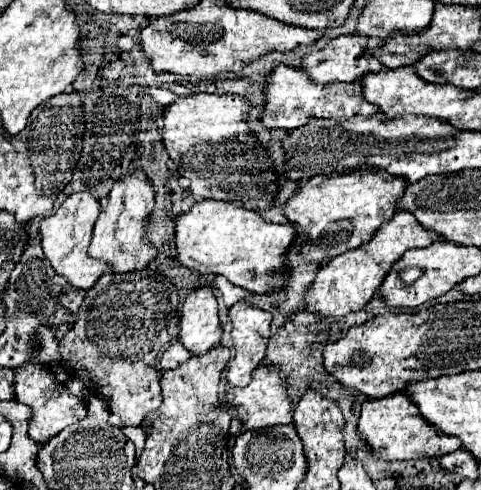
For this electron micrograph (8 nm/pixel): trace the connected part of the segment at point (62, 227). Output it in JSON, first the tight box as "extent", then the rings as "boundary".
{"extent":[40,192,110,290],"boundary":[[[76,192],[68,196],[52,216],[40,222],[40,244],[54,272],[64,276],[72,286],[84,288],[84,290],[92,288],[102,274],[110,272],[108,262],[94,260],[88,256],[92,228],[94,228],[98,214],[100,214],[100,202],[90,192]]]}

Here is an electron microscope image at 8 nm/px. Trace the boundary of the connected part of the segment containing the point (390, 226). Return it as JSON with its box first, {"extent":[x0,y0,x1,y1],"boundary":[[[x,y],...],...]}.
{"extent":[306,210,440,316],"boundary":[[[398,210],[394,218],[386,222],[368,244],[332,258],[318,270],[316,282],[306,292],[306,308],[312,310],[314,314],[324,316],[346,316],[350,312],[362,310],[382,286],[384,278],[392,270],[392,264],[400,260],[406,250],[424,248],[436,240],[440,240],[436,232],[420,226],[420,222],[416,222],[416,218],[406,210]]]}

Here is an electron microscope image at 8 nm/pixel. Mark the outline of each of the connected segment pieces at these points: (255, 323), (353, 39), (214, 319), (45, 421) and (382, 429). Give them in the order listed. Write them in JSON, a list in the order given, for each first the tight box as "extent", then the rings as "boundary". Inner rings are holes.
[{"extent":[226,302,272,386],"boundary":[[[236,302],[228,314],[234,326],[232,338],[236,356],[230,360],[226,380],[232,386],[246,386],[252,380],[254,368],[258,368],[266,356],[272,314],[248,302]]]},{"extent":[304,36,384,82],"boundary":[[[340,36],[330,40],[328,46],[320,52],[312,52],[304,58],[304,72],[312,78],[312,82],[356,82],[370,72],[380,72],[384,64],[374,58],[374,50],[384,46],[382,38],[368,38],[368,36]]]},{"extent":[178,288,222,356],"boundary":[[[196,288],[182,304],[180,334],[178,340],[198,356],[214,348],[222,338],[222,326],[218,320],[218,302],[212,288]]]},{"extent":[14,360,86,444],"boundary":[[[26,360],[20,368],[16,368],[16,376],[14,376],[14,394],[16,400],[20,404],[30,406],[32,414],[28,420],[28,436],[38,442],[44,444],[50,438],[54,438],[56,434],[60,434],[66,426],[82,420],[86,416],[86,404],[84,400],[80,400],[78,396],[70,394],[66,384],[58,382],[54,372],[50,368],[46,368],[44,364],[38,362],[30,362]]]},{"extent":[358,394,462,460],"boundary":[[[390,394],[378,400],[366,400],[362,404],[362,414],[358,422],[358,430],[366,436],[374,454],[384,460],[414,460],[414,458],[440,458],[454,450],[462,448],[462,442],[454,436],[440,432],[432,426],[418,410],[418,406],[400,394]]]}]

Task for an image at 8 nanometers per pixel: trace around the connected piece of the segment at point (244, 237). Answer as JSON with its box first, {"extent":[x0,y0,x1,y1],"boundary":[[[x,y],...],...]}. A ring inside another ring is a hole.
{"extent":[176,200,296,298],"boundary":[[[202,200],[190,212],[176,218],[178,262],[182,266],[202,274],[222,274],[248,292],[278,294],[280,298],[284,298],[284,284],[290,270],[284,256],[296,236],[290,224],[272,224],[260,214],[232,202]]]}

